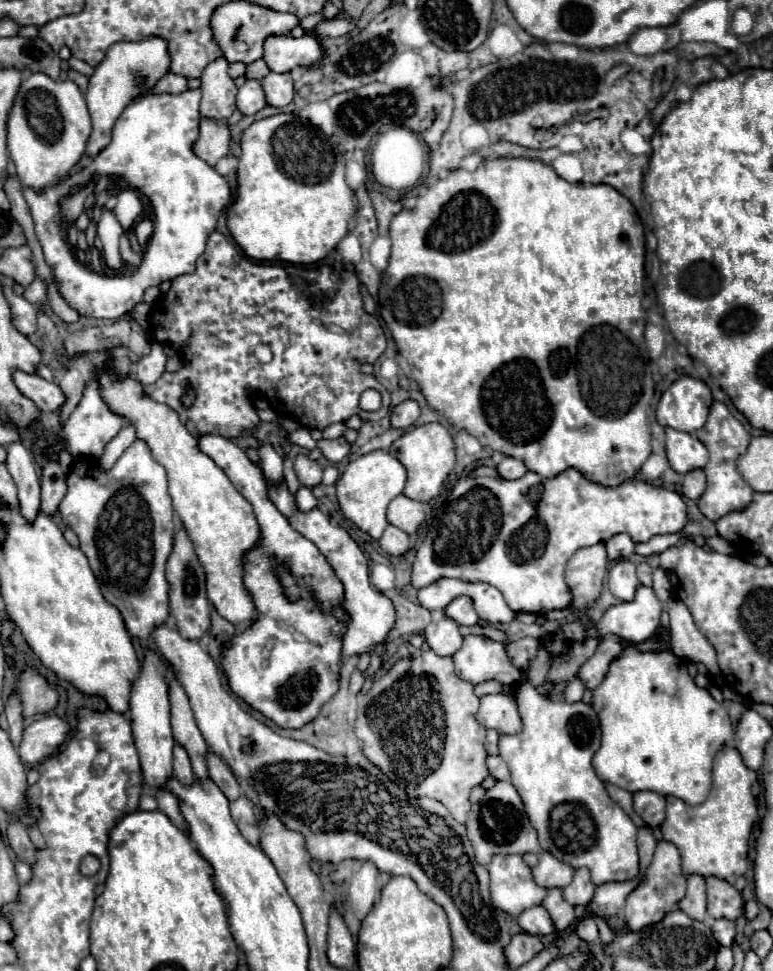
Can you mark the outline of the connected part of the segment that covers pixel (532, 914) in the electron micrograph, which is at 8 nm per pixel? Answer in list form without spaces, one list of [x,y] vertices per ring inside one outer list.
[[[543,906],[525,910],[517,920],[519,920],[519,926],[521,926],[525,932],[529,932],[529,934],[549,936],[549,934],[557,932],[557,928],[555,928],[549,912],[547,912]]]

